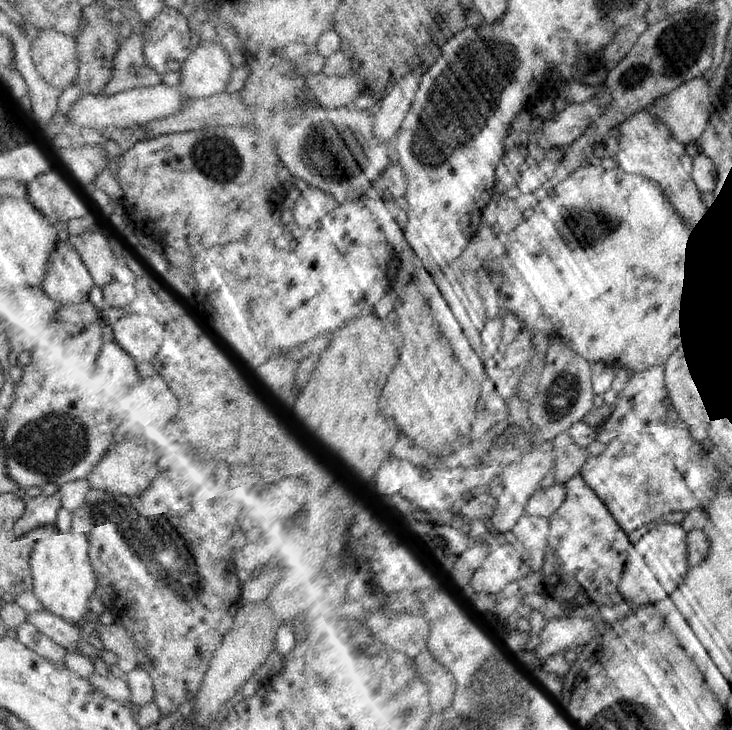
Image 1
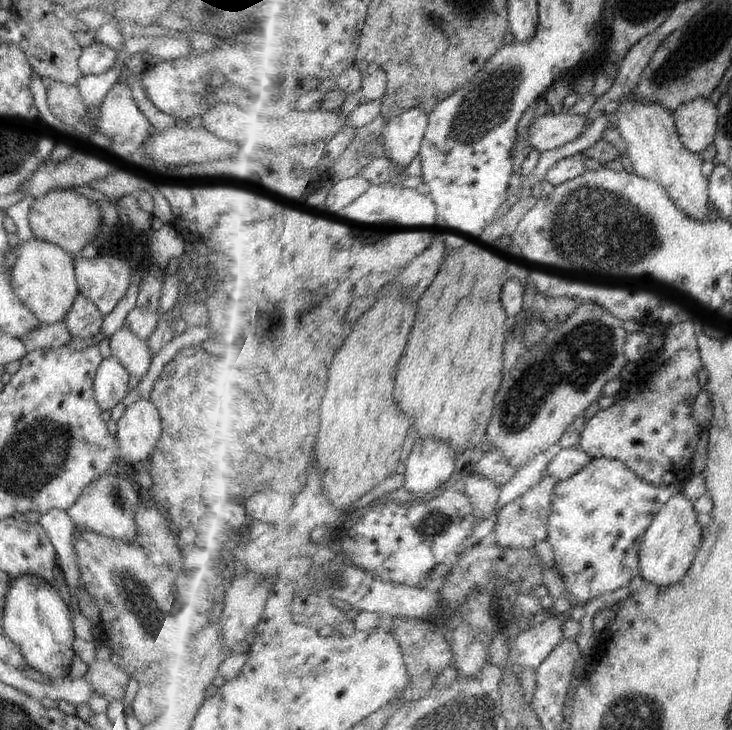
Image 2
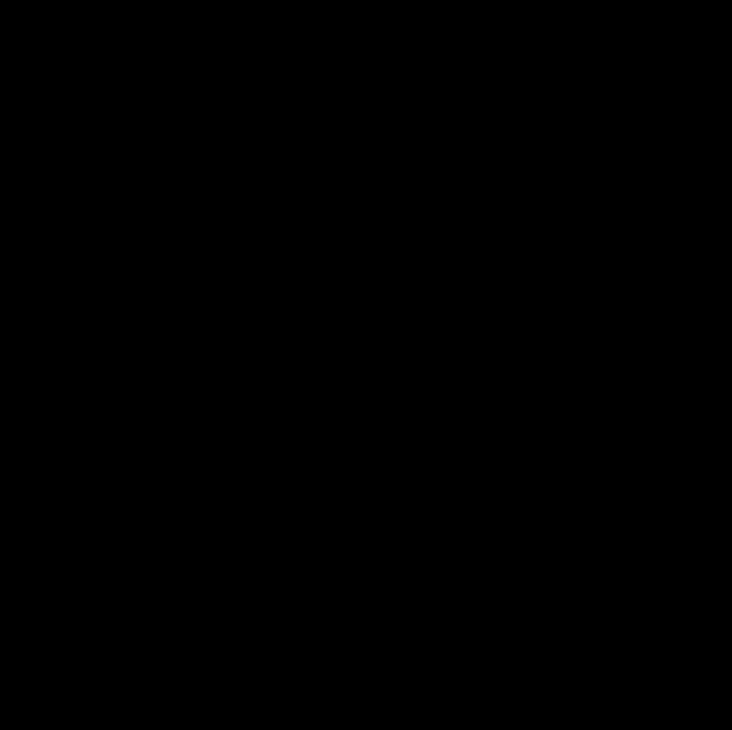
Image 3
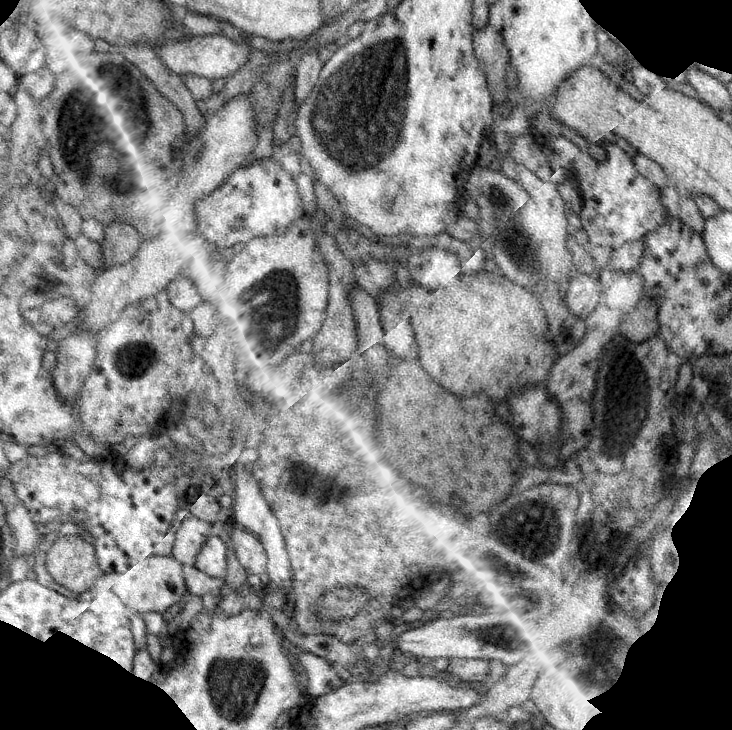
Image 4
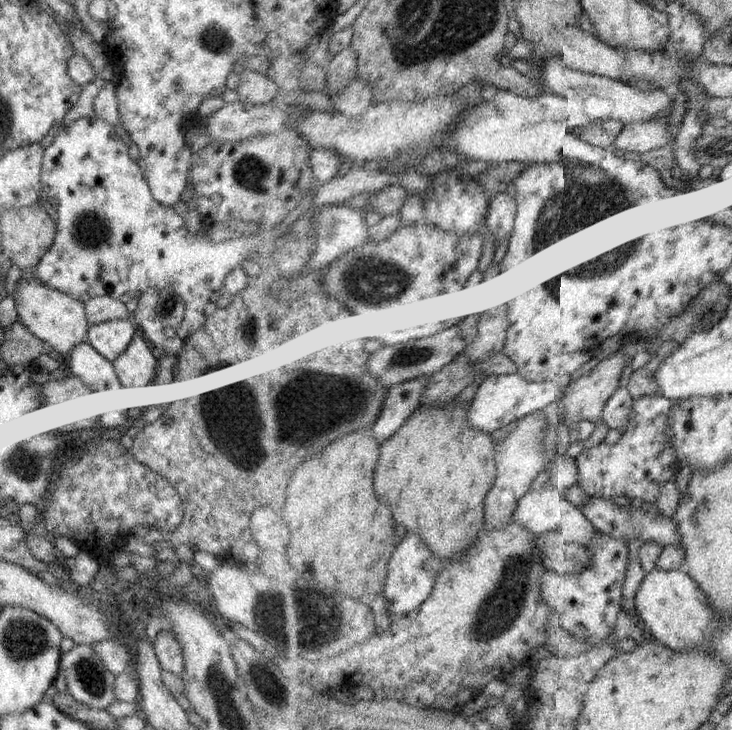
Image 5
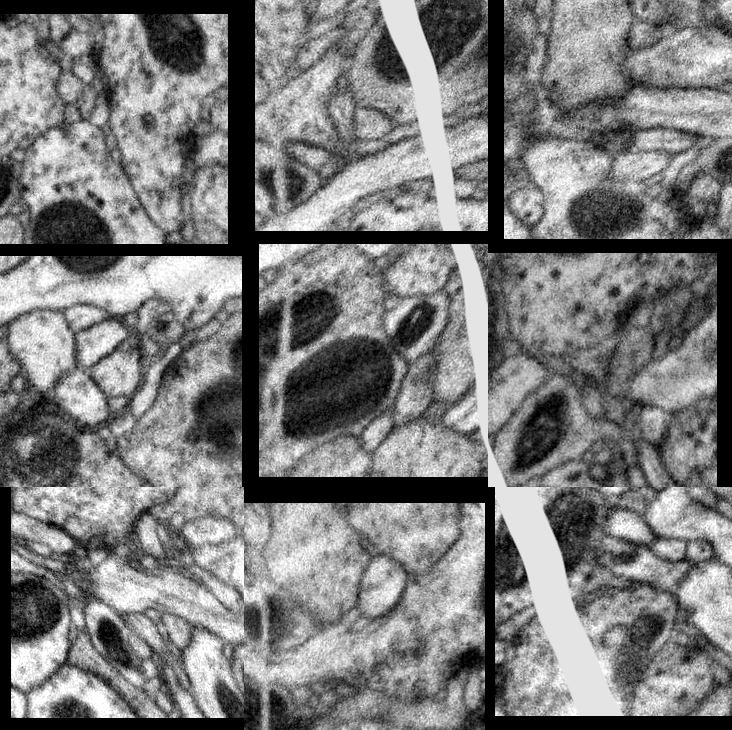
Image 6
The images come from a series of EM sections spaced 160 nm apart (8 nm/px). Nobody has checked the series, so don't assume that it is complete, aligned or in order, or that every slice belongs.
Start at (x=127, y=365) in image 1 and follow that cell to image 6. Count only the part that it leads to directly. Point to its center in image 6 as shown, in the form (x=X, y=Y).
(x=92, y=345)

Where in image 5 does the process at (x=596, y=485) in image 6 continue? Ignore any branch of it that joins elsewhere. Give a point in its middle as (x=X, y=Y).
(x=540, y=510)

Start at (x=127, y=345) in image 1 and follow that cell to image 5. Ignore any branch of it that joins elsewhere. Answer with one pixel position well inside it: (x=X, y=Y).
(x=102, y=309)

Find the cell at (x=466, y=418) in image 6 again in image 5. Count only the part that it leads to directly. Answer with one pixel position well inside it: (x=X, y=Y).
(x=503, y=399)

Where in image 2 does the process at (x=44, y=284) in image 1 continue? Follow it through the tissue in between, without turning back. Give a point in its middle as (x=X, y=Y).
(x=84, y=322)

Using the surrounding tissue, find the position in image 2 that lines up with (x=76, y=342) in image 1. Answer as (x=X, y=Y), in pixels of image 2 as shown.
(x=85, y=366)

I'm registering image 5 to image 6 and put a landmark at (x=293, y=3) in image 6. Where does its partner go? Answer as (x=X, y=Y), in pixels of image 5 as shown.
(x=303, y=4)

